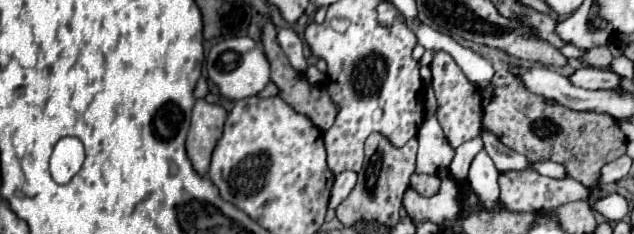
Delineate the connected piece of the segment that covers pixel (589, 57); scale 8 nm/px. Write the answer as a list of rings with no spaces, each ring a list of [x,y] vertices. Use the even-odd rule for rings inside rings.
[[[592,47],[586,51],[586,55],[582,57],[582,61],[586,61],[588,65],[594,67],[602,67],[602,65],[610,65],[612,61],[612,53],[608,47]]]

